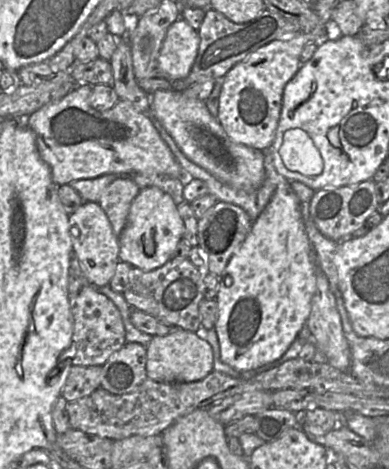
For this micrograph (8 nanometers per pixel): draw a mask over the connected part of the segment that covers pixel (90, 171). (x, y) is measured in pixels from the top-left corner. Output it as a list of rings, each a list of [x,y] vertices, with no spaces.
[[[79,83],[61,100],[24,119],[36,134],[39,154],[50,167],[57,185],[120,173],[186,179],[187,175],[161,138],[149,113],[140,112],[130,102],[121,99],[111,109],[98,111],[89,103],[91,93],[90,84]]]

